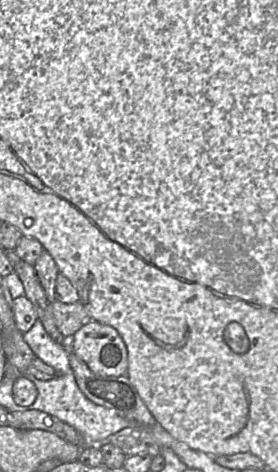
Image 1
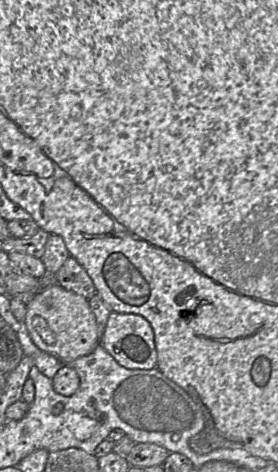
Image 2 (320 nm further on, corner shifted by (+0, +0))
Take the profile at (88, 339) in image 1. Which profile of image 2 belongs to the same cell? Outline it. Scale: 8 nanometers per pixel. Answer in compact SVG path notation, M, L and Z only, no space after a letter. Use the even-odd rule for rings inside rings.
M112 311L101 345L125 368L150 370L157 365L154 331L141 315Z

